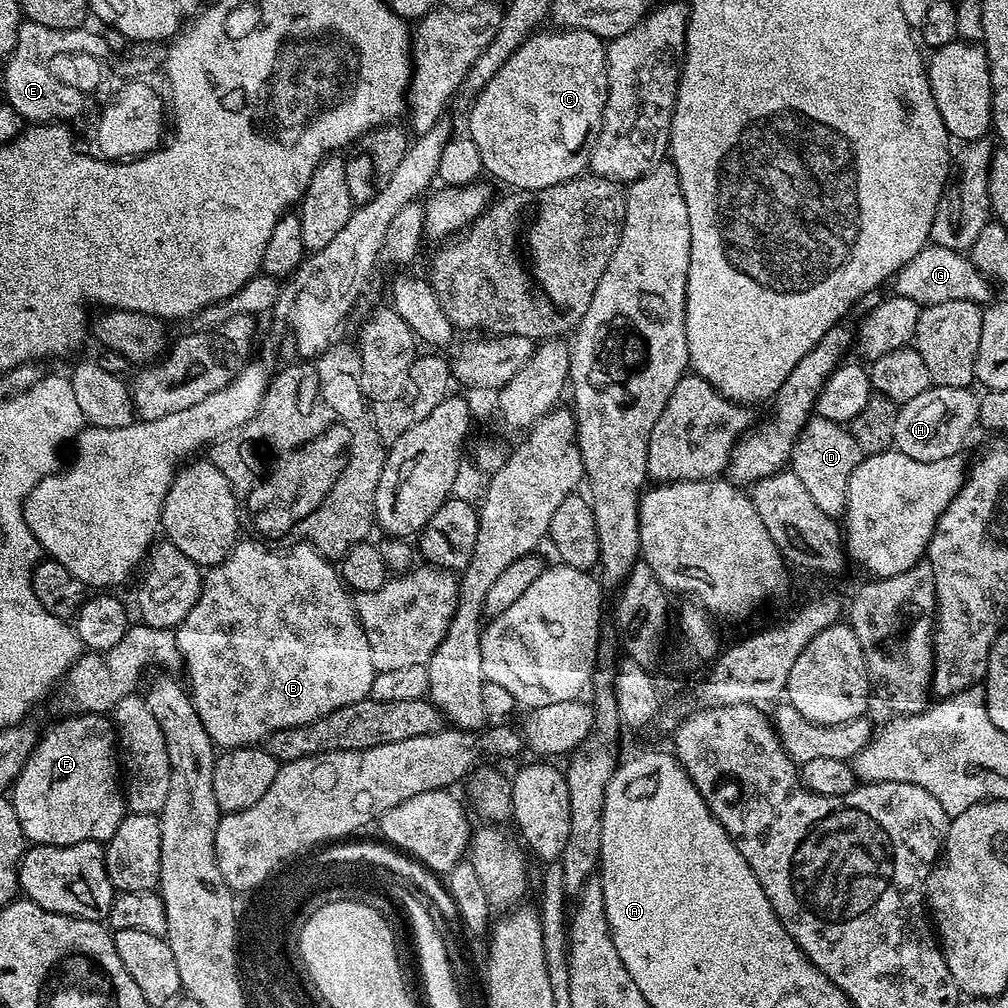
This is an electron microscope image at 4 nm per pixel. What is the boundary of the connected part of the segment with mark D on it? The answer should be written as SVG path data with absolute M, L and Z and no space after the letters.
M813 415L794 442L790 470L798 474L798 478L806 485L810 498L814 498L815 504L821 508L822 514L840 518L848 508L850 474L854 474L861 459L862 453L858 442L854 442L851 427Z

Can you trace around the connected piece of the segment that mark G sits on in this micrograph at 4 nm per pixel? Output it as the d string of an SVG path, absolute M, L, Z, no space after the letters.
M929 243L906 266L902 266L894 277L895 295L910 298L914 303L927 306L938 302L965 300L984 306L993 299L993 281L976 268L974 262L963 252L946 250Z

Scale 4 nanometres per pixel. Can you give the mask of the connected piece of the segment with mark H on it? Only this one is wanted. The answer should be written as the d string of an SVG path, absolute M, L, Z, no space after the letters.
M938 384L918 394L918 398L910 398L898 414L895 447L918 462L938 462L938 458L957 455L980 418L980 396L974 393L972 388Z

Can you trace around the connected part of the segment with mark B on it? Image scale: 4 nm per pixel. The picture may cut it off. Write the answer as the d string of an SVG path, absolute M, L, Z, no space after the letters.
M252 540L246 541L245 544L244 541L237 543L224 561L207 569L198 602L194 610L186 614L186 618L179 628L175 629L175 633L184 671L186 670L188 674L188 689L195 709L198 710L202 724L206 727L213 743L224 750L261 743L271 732L309 724L311 720L322 718L342 706L350 706L359 700L369 699L377 673L374 662L370 658L370 642L366 642L366 634L356 616L353 593L340 577L337 565L311 546L292 548L289 552L271 552L268 548L259 548Z

